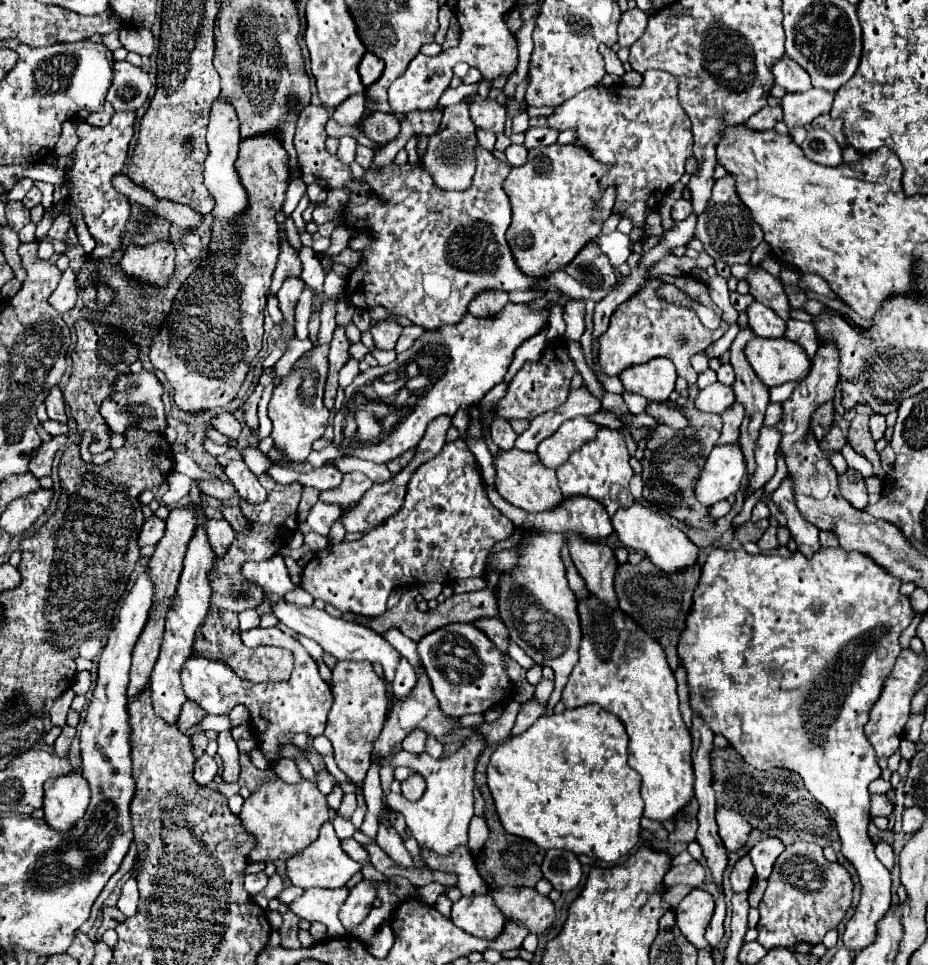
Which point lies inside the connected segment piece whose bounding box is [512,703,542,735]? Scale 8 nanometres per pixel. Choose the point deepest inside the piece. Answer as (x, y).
(529, 713)

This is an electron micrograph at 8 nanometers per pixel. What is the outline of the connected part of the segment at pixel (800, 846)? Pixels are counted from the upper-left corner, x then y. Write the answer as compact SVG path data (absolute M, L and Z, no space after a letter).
M798 841L786 847L776 859L774 871L768 879L768 887L758 905L758 943L766 949L792 947L796 943L822 943L830 929L846 917L852 905L854 881L840 863L830 863L822 855L822 847L816 843Z

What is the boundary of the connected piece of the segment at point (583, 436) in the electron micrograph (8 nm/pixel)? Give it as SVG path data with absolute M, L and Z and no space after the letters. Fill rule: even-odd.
M586 417L568 419L560 425L560 429L554 435L550 435L548 439L544 439L540 443L536 453L540 455L540 461L544 461L546 467L556 469L562 463L566 463L566 459L576 449L580 449L588 439L594 439L598 429L600 427L592 421L588 421Z

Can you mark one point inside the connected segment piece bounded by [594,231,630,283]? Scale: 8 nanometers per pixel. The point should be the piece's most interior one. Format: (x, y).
(617, 245)

